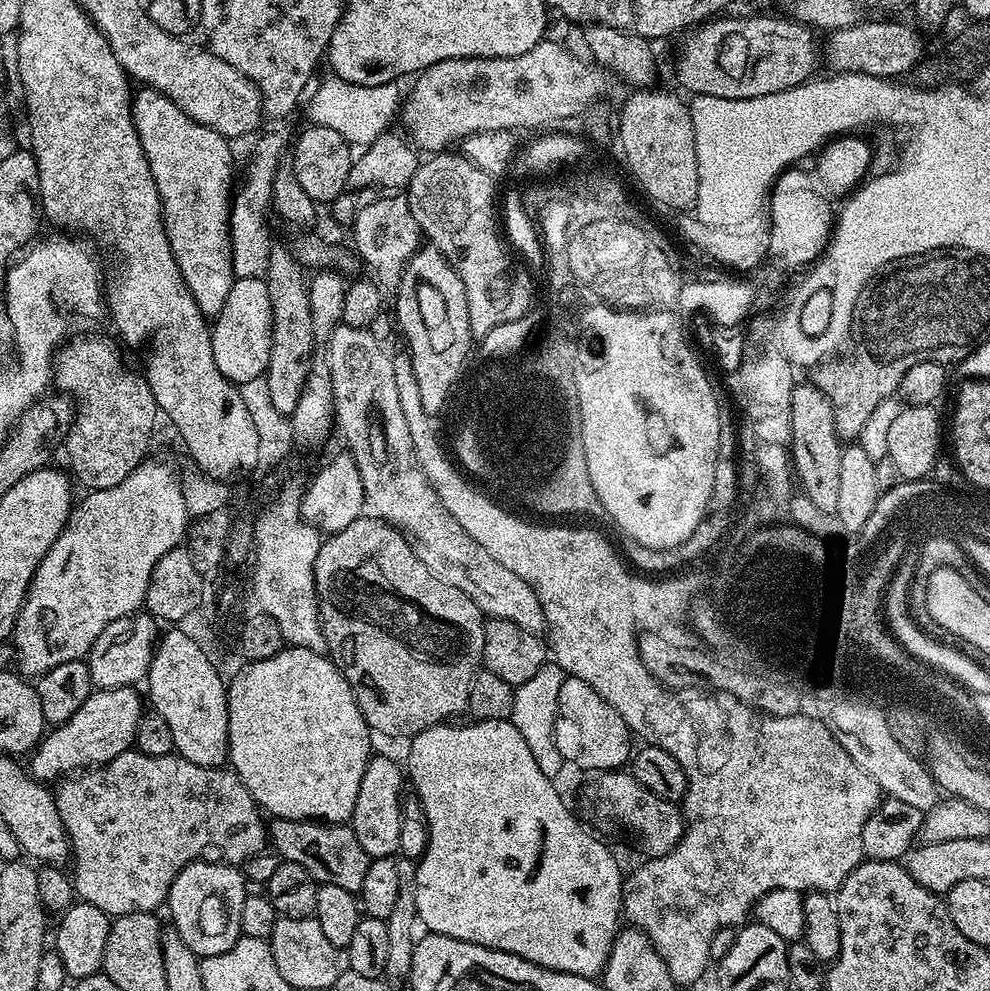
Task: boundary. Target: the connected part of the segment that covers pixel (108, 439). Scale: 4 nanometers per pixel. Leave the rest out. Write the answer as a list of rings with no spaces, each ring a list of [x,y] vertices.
[[[84,336],[77,344],[65,343],[62,350],[57,351],[52,369],[55,387],[60,387],[57,389],[63,395],[72,397],[76,405],[76,417],[62,445],[63,451],[68,451],[67,467],[71,475],[77,481],[80,479],[88,490],[118,486],[145,460],[149,455],[148,443],[152,440],[152,427],[158,417],[154,394],[147,379],[141,373],[140,376],[136,372],[124,373],[124,364],[116,349],[117,341],[109,336]]]

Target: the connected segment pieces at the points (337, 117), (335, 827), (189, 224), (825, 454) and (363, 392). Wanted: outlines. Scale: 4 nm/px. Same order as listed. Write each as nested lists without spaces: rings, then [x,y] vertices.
[[[339,78],[321,79],[318,83],[318,94],[307,101],[308,116],[312,124],[338,130],[349,146],[367,146],[374,143],[383,132],[393,127],[392,119],[397,119],[402,108],[402,88],[393,82],[382,86],[358,86]]]
[[[273,819],[267,825],[271,851],[281,861],[289,860],[302,866],[316,879],[317,885],[333,884],[342,890],[360,893],[370,857],[353,834],[351,827],[344,824],[326,824],[310,820]]]
[[[144,86],[139,90],[141,92],[137,91],[132,98],[132,121],[142,142],[144,157],[148,159],[154,186],[160,195],[164,233],[170,242],[170,250],[174,250],[178,270],[182,270],[182,278],[192,292],[192,297],[196,299],[205,316],[214,318],[220,313],[222,306],[226,306],[226,294],[230,294],[230,286],[234,279],[229,228],[234,195],[231,148],[233,145],[218,130],[190,118],[190,115],[184,113],[174,101],[157,89]]]
[[[811,382],[797,383],[792,391],[790,406],[790,449],[796,476],[800,479],[802,495],[822,511],[835,513],[838,506],[838,462],[842,441],[836,433],[834,410],[830,398]]]
[[[343,322],[332,330],[332,336],[326,345],[326,359],[330,366],[332,378],[332,393],[336,398],[335,427],[340,428],[344,435],[347,451],[352,453],[354,462],[358,466],[360,481],[364,487],[364,502],[370,509],[371,515],[377,520],[385,520],[394,528],[399,528],[405,536],[411,538],[417,545],[418,555],[424,565],[432,571],[438,579],[462,590],[475,604],[485,617],[493,620],[514,622],[514,626],[522,626],[522,630],[537,634],[545,631],[546,625],[542,606],[538,602],[538,594],[514,570],[506,570],[498,558],[486,554],[462,526],[442,506],[442,501],[435,493],[434,486],[427,480],[424,466],[420,465],[415,456],[415,448],[411,442],[409,427],[406,426],[405,415],[402,414],[401,399],[398,398],[397,383],[394,382],[394,366],[392,356],[385,345],[374,338],[371,330],[355,328]]]

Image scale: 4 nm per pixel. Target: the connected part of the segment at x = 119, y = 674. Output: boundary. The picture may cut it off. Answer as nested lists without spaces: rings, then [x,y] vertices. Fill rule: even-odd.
[[[140,610],[131,616],[110,622],[94,642],[86,657],[90,678],[96,688],[130,688],[147,677],[153,651],[158,643],[158,621],[147,611]]]

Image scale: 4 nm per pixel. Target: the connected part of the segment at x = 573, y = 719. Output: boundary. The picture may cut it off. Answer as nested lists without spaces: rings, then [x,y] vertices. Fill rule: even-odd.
[[[573,676],[564,679],[562,690],[558,690],[554,738],[562,758],[571,767],[573,764],[576,768],[589,768],[592,774],[623,769],[634,751],[634,737],[628,731],[626,722],[622,722],[618,710],[586,686],[586,682]]]

